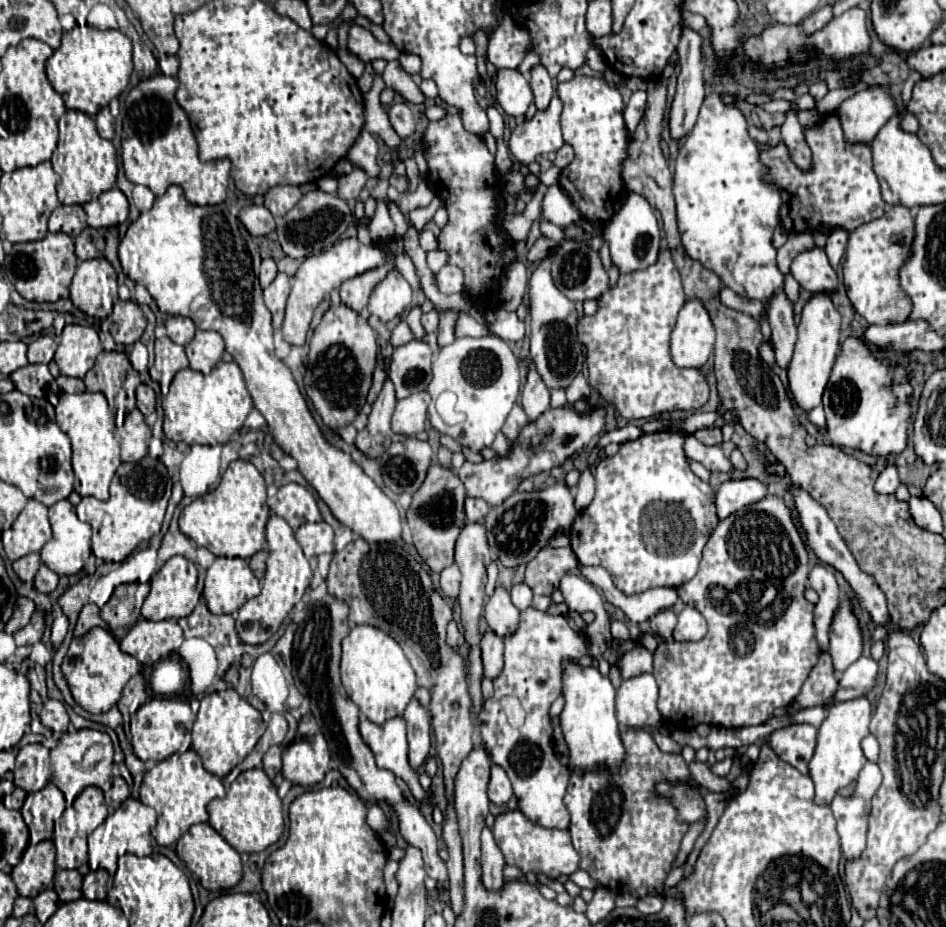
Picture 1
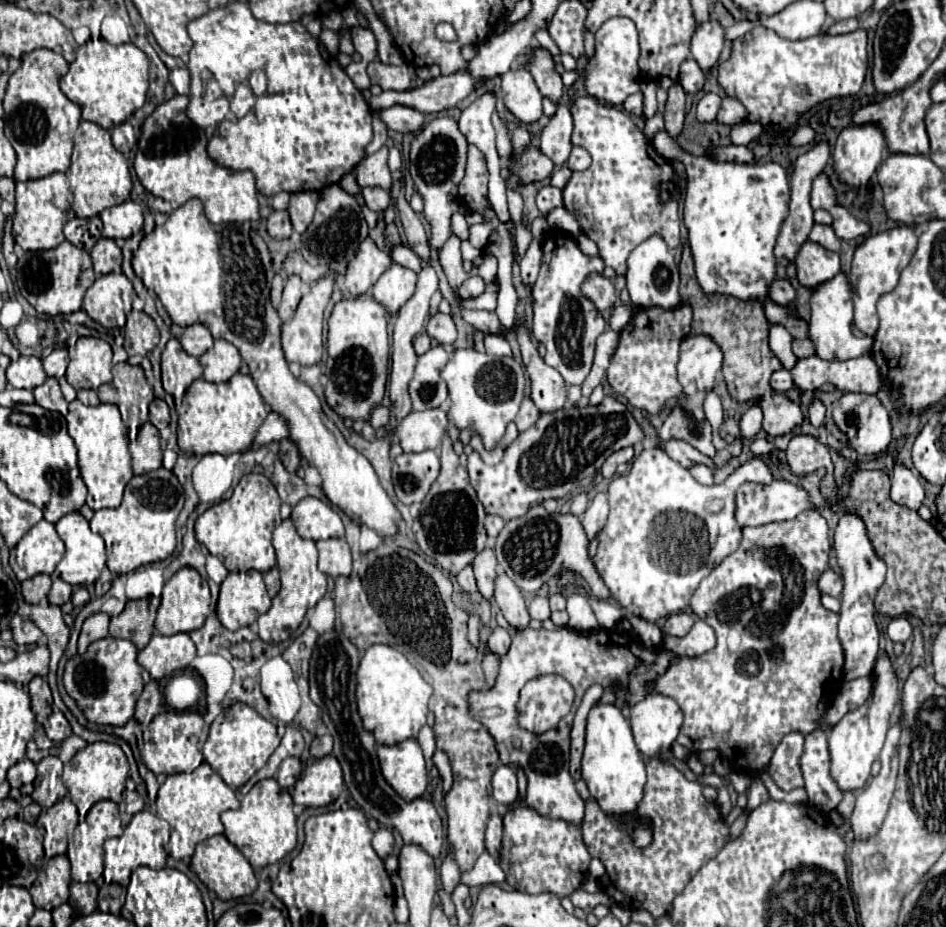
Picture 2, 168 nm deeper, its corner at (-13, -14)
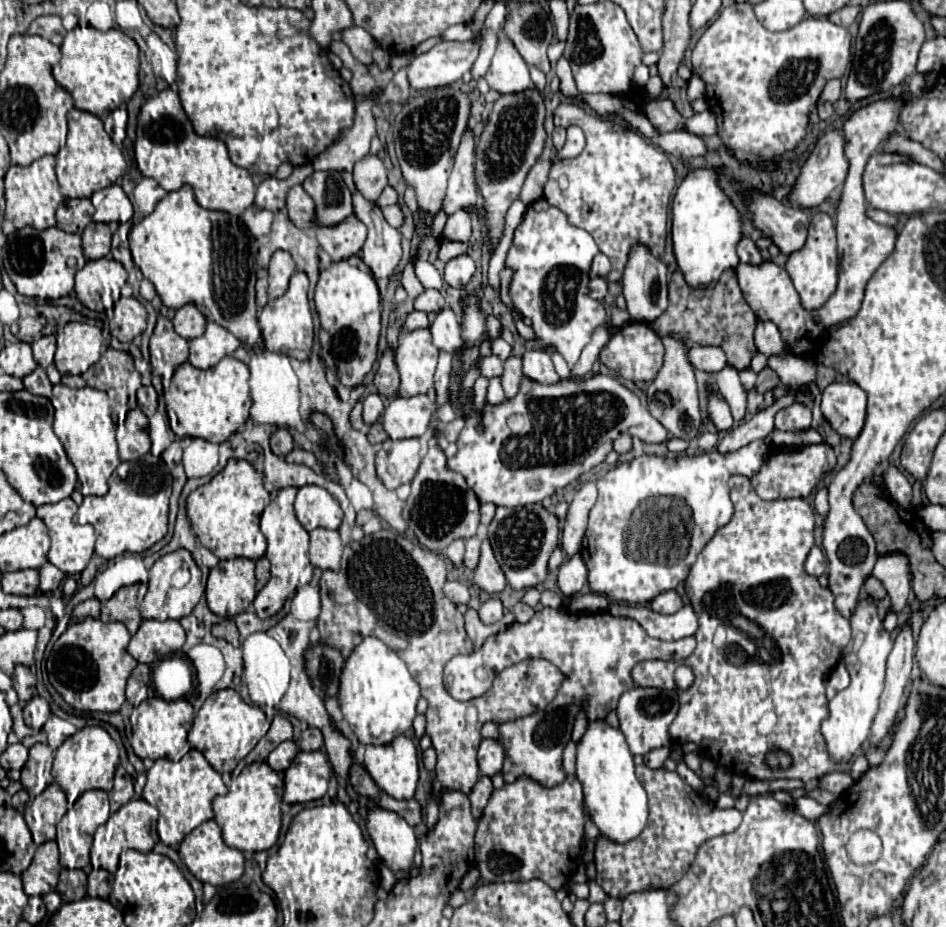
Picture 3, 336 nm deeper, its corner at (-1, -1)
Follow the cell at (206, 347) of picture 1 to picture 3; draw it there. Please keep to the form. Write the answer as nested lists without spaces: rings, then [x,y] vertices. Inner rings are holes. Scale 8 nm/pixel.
[[[207,322],[205,334],[199,338],[193,338],[189,344],[191,344],[189,362],[195,368],[205,370],[205,368],[213,368],[223,356],[233,354],[241,346],[241,340],[235,338],[223,326],[215,322]]]

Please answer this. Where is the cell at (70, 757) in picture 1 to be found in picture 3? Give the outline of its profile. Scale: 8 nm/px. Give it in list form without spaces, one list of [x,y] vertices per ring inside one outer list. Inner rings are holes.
[[[87,726],[77,730],[73,738],[67,738],[61,744],[61,750],[55,750],[53,760],[53,776],[55,782],[61,786],[67,798],[67,808],[73,806],[77,798],[87,790],[105,790],[109,792],[113,788],[113,774],[119,764],[119,748],[115,740],[107,734],[101,726]]]

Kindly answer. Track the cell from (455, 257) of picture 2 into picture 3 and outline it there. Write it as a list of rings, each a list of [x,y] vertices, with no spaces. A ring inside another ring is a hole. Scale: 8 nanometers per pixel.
[[[467,128],[455,154],[453,172],[449,176],[449,188],[443,202],[447,214],[453,214],[465,206],[473,206],[477,202],[477,188],[473,178],[473,162],[475,162],[473,152],[475,152],[475,136],[473,130]]]

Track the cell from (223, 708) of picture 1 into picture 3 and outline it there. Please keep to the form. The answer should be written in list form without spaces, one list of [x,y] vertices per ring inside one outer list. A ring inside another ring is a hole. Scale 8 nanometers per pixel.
[[[227,688],[213,692],[195,714],[193,728],[189,730],[189,742],[199,750],[217,772],[233,772],[235,766],[255,748],[255,744],[267,734],[269,722],[259,706],[245,704],[241,696]]]

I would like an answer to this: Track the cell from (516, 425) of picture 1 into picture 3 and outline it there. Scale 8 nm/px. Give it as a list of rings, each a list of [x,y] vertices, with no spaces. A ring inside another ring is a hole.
[[[509,356],[509,358],[503,362],[503,374],[501,374],[503,390],[505,390],[505,396],[507,396],[507,398],[513,398],[513,396],[517,394],[521,376],[523,376],[521,358],[519,358],[519,356]]]

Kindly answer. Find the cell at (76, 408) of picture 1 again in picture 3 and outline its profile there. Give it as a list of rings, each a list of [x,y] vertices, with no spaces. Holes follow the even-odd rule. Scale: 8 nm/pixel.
[[[65,384],[53,386],[53,398],[55,406],[55,434],[59,436],[61,444],[65,446],[65,452],[69,460],[73,462],[78,481],[76,489],[83,494],[95,494],[103,496],[107,492],[107,480],[113,474],[113,470],[119,466],[119,444],[115,442],[115,424],[111,420],[111,406],[107,392],[95,390],[95,388],[69,388]]]

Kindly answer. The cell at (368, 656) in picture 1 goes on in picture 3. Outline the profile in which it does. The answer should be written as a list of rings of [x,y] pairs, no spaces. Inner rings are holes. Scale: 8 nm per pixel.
[[[369,636],[351,652],[339,678],[339,708],[351,726],[359,744],[385,746],[405,734],[417,716],[419,686],[409,674],[405,662],[379,638]]]

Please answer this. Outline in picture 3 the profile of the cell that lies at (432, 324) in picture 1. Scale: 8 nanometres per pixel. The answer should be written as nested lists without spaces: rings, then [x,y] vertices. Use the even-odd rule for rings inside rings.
[[[425,290],[415,298],[415,310],[423,312],[439,312],[445,306],[445,300],[439,290]]]

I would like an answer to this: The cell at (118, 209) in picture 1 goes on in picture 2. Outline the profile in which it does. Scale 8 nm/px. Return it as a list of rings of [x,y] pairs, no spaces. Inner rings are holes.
[[[133,201],[109,207],[101,211],[99,217],[103,221],[103,237],[107,239],[129,239],[131,235],[139,233],[143,227],[141,205]]]

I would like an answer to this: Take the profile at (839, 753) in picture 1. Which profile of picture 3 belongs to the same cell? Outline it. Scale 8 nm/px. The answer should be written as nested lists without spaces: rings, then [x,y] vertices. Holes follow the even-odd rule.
[[[861,598],[849,620],[853,634],[851,642],[845,648],[843,662],[849,670],[851,684],[835,694],[835,698],[829,702],[829,718],[821,724],[821,732],[827,740],[829,754],[835,762],[849,762],[855,754],[859,754],[861,744],[867,742],[873,718],[879,708],[879,696],[883,692],[885,662],[893,646],[891,634],[883,628],[883,622],[877,614],[877,606],[873,600]]]

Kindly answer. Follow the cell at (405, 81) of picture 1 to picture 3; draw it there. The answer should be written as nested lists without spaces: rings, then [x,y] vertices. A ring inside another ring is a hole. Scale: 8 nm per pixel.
[[[351,26],[351,28],[343,30],[341,36],[343,36],[343,42],[349,46],[351,54],[353,54],[359,62],[363,62],[363,64],[367,64],[367,66],[373,64],[371,52],[373,52],[373,48],[375,48],[375,40],[373,40],[373,36],[371,36],[369,32],[365,32],[365,30],[359,28],[359,26]]]

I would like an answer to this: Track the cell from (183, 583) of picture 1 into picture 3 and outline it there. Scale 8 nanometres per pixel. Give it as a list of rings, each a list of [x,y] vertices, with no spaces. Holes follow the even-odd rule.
[[[175,550],[171,554],[165,554],[161,556],[151,568],[149,568],[149,590],[145,594],[145,600],[141,604],[141,616],[142,618],[155,618],[155,620],[179,620],[187,614],[193,612],[193,608],[197,606],[197,602],[201,600],[205,588],[201,584],[201,570],[199,566],[195,564],[195,560],[191,558],[191,554],[187,550]],[[181,568],[189,568],[189,582],[181,588],[177,588],[173,584],[173,574]]]

